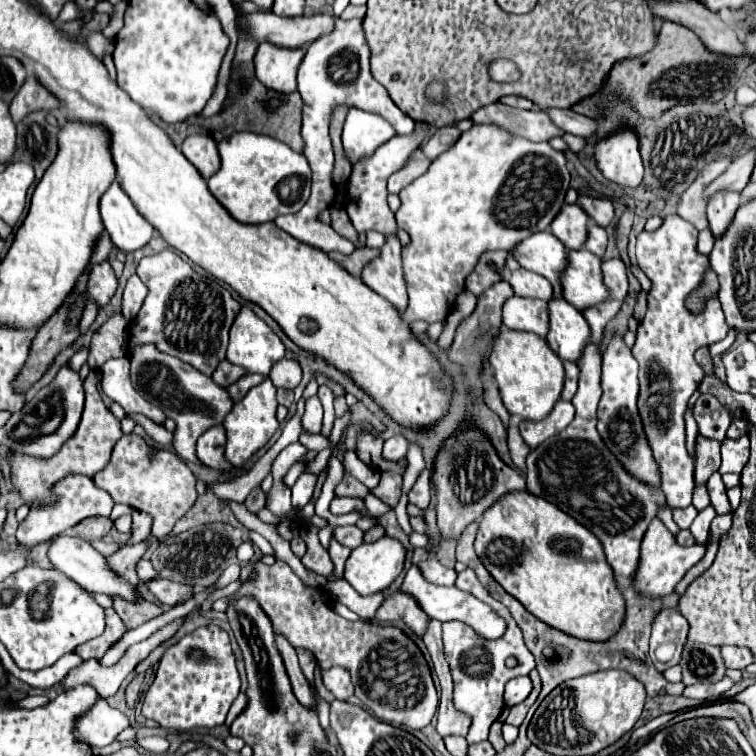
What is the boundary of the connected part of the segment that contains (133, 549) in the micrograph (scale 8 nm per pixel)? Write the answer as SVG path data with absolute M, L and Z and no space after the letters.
M139 542L139 544L131 544L131 546L123 546L117 554L113 554L109 560L109 564L113 564L115 572L121 572L121 576L125 576L125 580L129 580L131 584L137 584L137 562L143 558L143 554L147 552L147 544Z

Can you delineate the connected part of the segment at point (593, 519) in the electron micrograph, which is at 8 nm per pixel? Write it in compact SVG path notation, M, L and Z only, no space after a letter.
M613 258L603 262L603 282L609 290L609 298L597 306L585 308L583 316L591 328L589 344L583 348L579 366L579 388L573 396L573 406L577 408L575 420L557 436L545 440L537 448L533 448L527 456L527 490L539 498L549 500L551 504L565 510L579 524L589 528L603 544L607 562L617 576L633 578L639 564L639 548L643 534L649 522L657 516L661 508L667 506L665 494L651 484L645 484L633 478L621 462L609 452L605 442L601 440L595 424L597 424L597 404L601 398L601 354L599 342L603 338L603 330L607 322L621 310L623 300L627 296L627 268L621 258Z

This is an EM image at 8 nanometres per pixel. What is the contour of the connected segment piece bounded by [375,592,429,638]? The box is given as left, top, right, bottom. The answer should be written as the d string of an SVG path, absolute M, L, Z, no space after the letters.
M403 592L391 594L377 610L375 620L381 624L403 624L417 638L425 636L427 624L429 624L429 618L425 616L425 612L417 608L417 602L411 596L405 596Z

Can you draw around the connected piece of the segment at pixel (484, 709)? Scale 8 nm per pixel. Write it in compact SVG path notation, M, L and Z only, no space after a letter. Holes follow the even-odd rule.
M467 568L467 570L463 570L463 572L457 574L455 586L459 590L463 590L463 592L473 594L475 598L483 600L485 604L493 606L493 610L507 620L507 632L505 632L505 636L499 638L499 640L493 640L493 642L477 640L477 634L467 624L461 624L457 620L443 622L445 660L449 662L453 684L455 684L453 704L455 704L457 710L463 710L463 712L467 712L473 718L473 724L471 724L469 734L467 734L467 742L469 744L477 744L477 742L487 740L489 726L499 718L499 714L503 710L503 686L507 684L507 680L511 680L515 676L527 676L535 668L535 658L525 648L523 634L521 634L517 622L513 620L513 616L509 614L509 610L483 588L483 584L477 580L477 576L475 576L475 572L471 568ZM509 656L515 656L519 660L517 668L507 668L505 666L505 660Z

